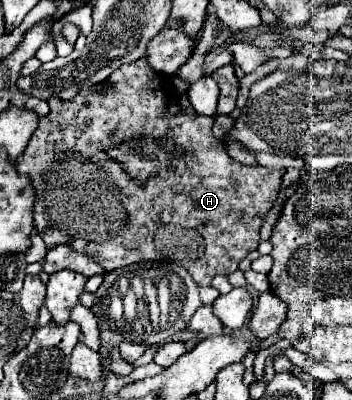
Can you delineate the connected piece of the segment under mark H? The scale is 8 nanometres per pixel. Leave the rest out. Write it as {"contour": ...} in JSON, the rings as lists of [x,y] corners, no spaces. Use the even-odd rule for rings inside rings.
{"contour":[[[147,57],[121,65],[121,69],[109,77],[109,89],[103,93],[101,89],[89,87],[73,101],[47,101],[51,113],[39,119],[39,127],[31,135],[29,145],[23,151],[23,159],[17,161],[17,173],[31,179],[35,193],[35,229],[43,237],[47,249],[67,243],[79,253],[93,257],[105,271],[139,261],[169,261],[185,267],[197,285],[211,285],[215,275],[235,273],[239,269],[239,261],[245,259],[249,251],[257,249],[261,241],[261,225],[279,195],[285,171],[233,161],[225,145],[221,145],[211,133],[213,117],[191,115],[177,101],[179,97],[173,89],[171,77],[153,71]],[[139,137],[153,137],[155,141],[161,141],[161,149],[167,153],[179,151],[179,157],[171,159],[169,169],[149,177],[145,183],[135,181],[123,167],[119,167],[119,161],[105,153],[121,143],[129,143],[129,139],[131,143],[133,139],[137,143]]]}

